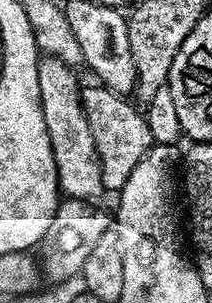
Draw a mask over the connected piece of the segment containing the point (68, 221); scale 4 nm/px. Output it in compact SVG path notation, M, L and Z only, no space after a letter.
M64 198L55 208L52 224L45 231L45 237L37 245L37 255L42 278L51 283L63 283L82 272L86 258L97 245L102 233L110 230L111 217L103 211L95 211L95 205L88 200Z

